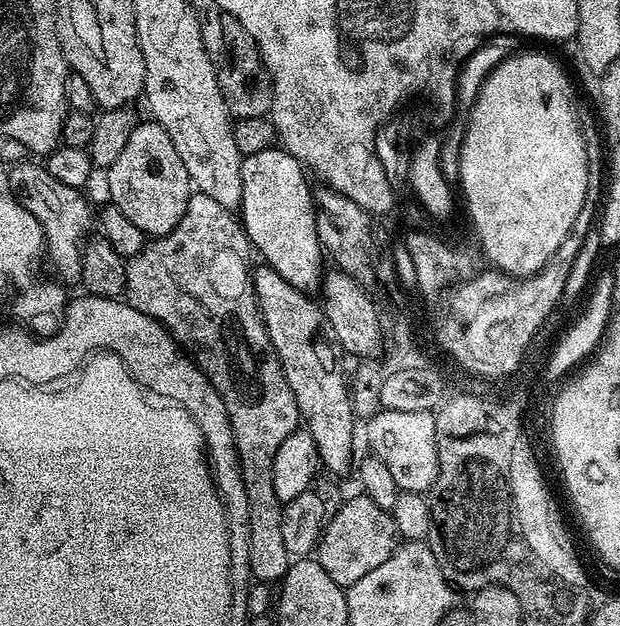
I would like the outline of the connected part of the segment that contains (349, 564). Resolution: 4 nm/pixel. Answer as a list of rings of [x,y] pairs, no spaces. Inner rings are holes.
[[[366,494],[357,495],[355,499],[347,498],[338,512],[327,518],[316,548],[316,558],[324,573],[343,589],[350,588],[366,573],[388,561],[400,543],[391,512],[376,505]]]

